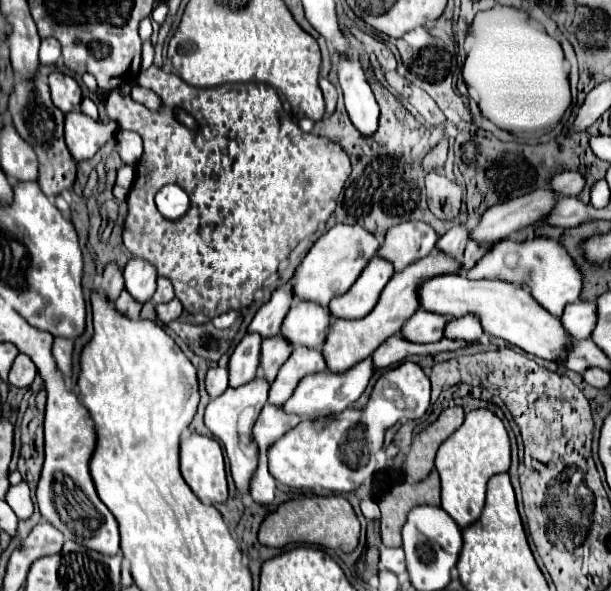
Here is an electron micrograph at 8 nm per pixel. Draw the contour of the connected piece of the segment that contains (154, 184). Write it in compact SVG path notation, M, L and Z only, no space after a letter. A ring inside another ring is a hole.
M150 66L148 70L140 72L138 84L144 86L144 88L152 88L152 90L164 100L164 106L162 106L160 110L152 112L152 110L144 108L142 104L134 102L130 96L122 96L120 90L112 90L112 92L106 94L106 112L108 112L108 116L110 116L110 118L116 118L118 128L122 128L122 130L134 130L134 132L138 132L138 134L142 136L142 140L144 140L144 154L142 154L142 158L140 158L138 164L136 164L136 180L134 180L134 184L132 184L132 188L130 188L130 194L128 194L128 216L126 216L126 222L124 222L124 244L126 244L126 248L128 248L134 256L144 258L146 262L152 262L152 266L156 268L158 276L164 276L164 278L168 278L168 280L172 282L178 300L182 302L184 310L188 310L192 316L214 318L214 316L218 316L218 314L222 314L222 312L228 312L228 310L242 310L242 308L246 308L246 306L254 300L254 292L256 292L258 288L262 288L264 280L278 270L278 264L280 264L282 260L286 260L288 254L296 248L296 244L310 234L310 228L316 230L318 224L324 224L324 222L332 216L332 212L334 212L334 208L336 208L336 202L338 202L338 196L340 196L340 192L342 192L342 188L344 188L344 182L348 180L348 176L350 176L350 172L352 172L350 158L348 158L348 154L344 152L344 148L342 148L340 144L336 144L336 142L332 142L332 140L328 140L328 138L322 138L322 136L306 134L306 132L300 130L300 126L298 126L294 120L286 118L286 116L284 116L284 110L282 110L282 102L280 102L280 98L278 98L278 92L276 92L272 86L268 86L268 84L256 84L256 82L252 82L252 84L224 84L224 86L218 86L212 96L208 96L208 94L202 94L202 92L196 90L196 88L190 88L190 86L188 86L186 82L182 82L176 74L166 74L166 72L164 72L162 68L158 68L158 66ZM226 88L232 88L232 100L230 100L230 98L226 100L226 94L224 94ZM176 108L184 108L188 114L192 114L192 116L196 118L200 130L198 130L198 132L188 130L188 128L174 116L174 110L176 110ZM168 182L176 182L176 184L178 184L180 188L184 188L184 190L188 192L188 196L190 196L190 210L188 210L182 218L178 218L178 220L166 220L166 218L158 212L158 208L156 208L156 204L154 204L156 192L158 192L164 184L168 184Z

